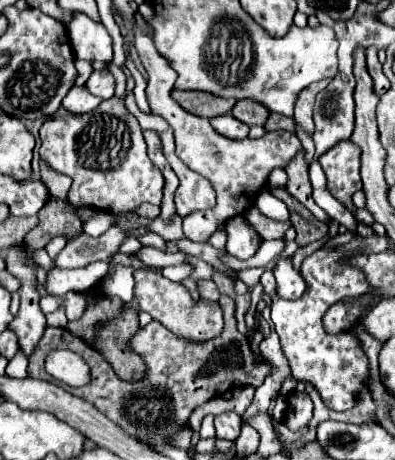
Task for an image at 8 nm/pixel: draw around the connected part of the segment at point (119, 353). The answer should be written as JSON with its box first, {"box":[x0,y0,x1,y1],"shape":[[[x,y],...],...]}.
{"box":[97,310,145,382],"shape":[[[133,310],[121,312],[121,316],[105,326],[97,328],[97,348],[113,366],[115,374],[125,382],[137,382],[145,378],[145,362],[127,344],[139,326]]]}

